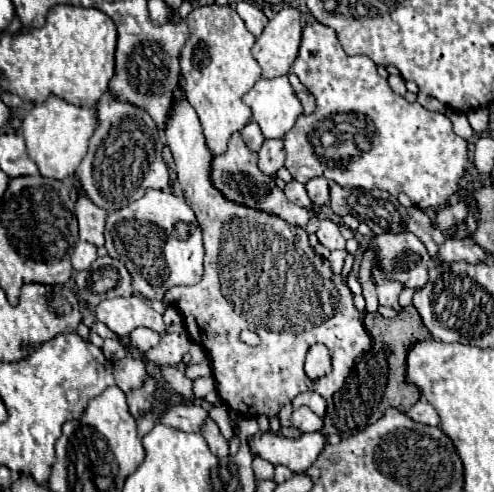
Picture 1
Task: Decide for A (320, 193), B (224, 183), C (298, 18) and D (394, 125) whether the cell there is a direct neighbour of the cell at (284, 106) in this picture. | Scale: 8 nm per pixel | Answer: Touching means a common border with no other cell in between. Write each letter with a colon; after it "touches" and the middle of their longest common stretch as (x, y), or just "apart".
A: apart
B: apart
C: touches (273, 76)
D: touches (294, 125)

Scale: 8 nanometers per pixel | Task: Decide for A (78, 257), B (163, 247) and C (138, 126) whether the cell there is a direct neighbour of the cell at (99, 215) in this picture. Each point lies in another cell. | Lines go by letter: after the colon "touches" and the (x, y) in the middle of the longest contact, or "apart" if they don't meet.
A: touches (90, 242)
B: touches (104, 229)
C: touches (92, 200)

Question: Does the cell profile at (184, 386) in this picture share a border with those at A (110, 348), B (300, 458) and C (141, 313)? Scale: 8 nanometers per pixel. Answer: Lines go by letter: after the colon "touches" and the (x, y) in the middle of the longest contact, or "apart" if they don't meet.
A: apart
B: apart
C: apart

